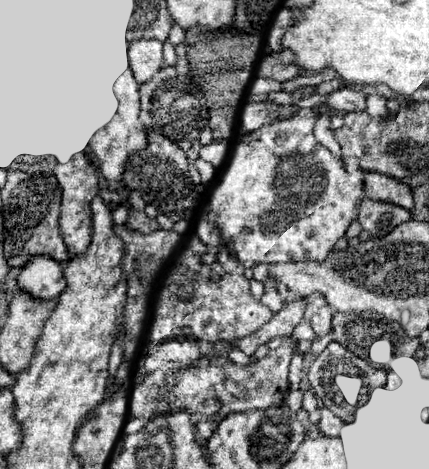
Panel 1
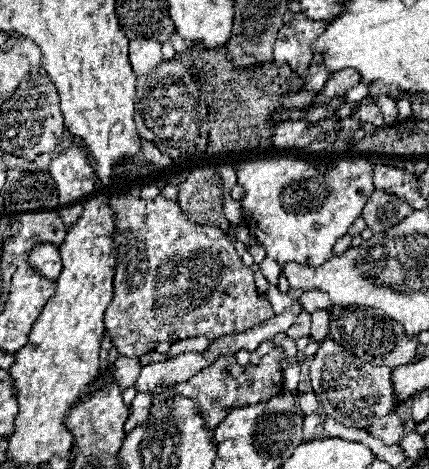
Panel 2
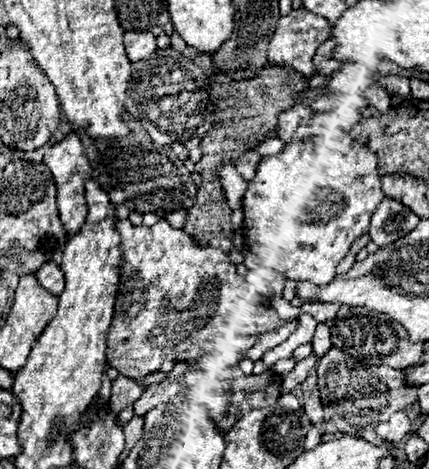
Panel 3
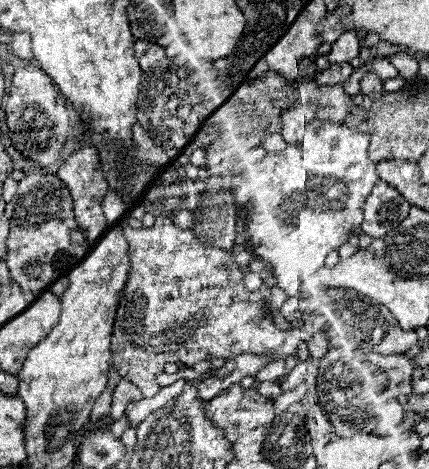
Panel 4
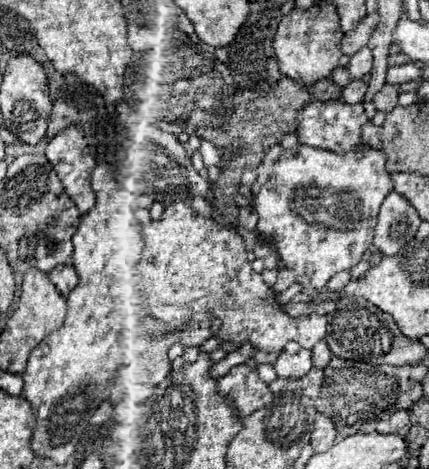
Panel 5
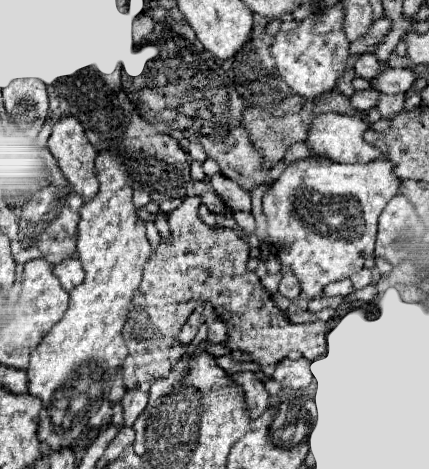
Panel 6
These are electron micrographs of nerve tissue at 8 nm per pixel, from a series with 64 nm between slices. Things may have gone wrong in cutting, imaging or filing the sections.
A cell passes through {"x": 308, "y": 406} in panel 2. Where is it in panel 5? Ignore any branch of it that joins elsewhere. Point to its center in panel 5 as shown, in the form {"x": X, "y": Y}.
{"x": 323, "y": 439}

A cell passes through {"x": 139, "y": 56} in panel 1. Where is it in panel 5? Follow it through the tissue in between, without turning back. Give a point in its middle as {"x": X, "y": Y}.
{"x": 140, "y": 37}

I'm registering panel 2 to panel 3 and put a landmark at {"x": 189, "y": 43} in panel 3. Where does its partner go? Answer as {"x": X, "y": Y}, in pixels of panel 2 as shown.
{"x": 193, "y": 51}

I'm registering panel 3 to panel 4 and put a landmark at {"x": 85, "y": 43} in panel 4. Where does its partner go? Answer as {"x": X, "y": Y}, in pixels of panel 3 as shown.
{"x": 73, "y": 28}

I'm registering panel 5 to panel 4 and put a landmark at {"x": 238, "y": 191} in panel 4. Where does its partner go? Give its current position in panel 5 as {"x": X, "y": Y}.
{"x": 241, "y": 177}

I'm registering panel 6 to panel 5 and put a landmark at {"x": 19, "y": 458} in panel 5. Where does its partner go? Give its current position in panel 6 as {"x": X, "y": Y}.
{"x": 20, "y": 452}

